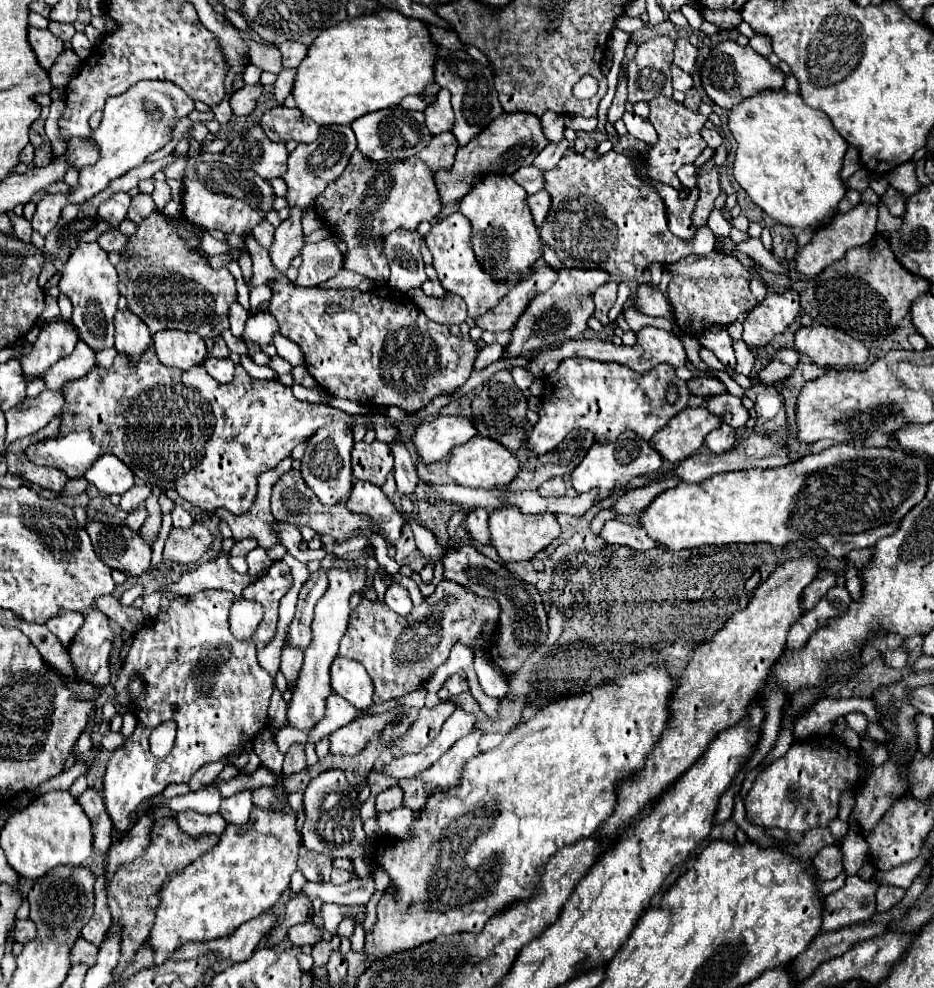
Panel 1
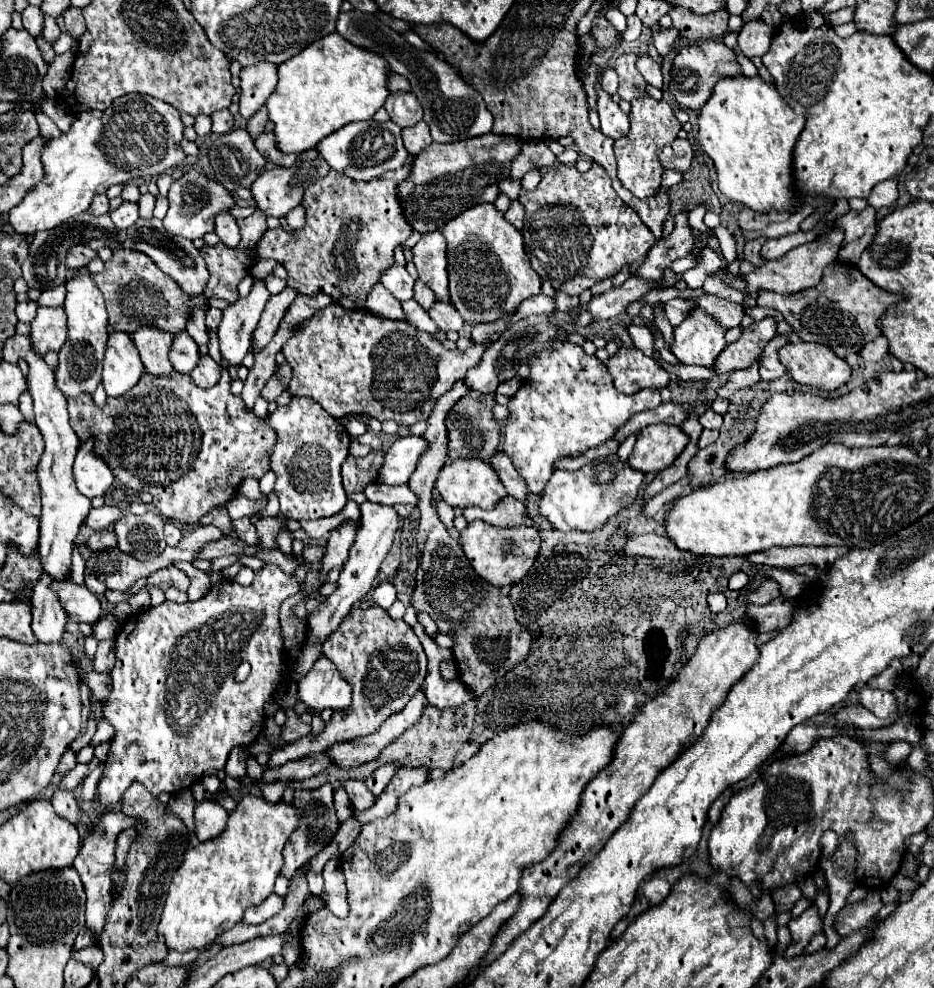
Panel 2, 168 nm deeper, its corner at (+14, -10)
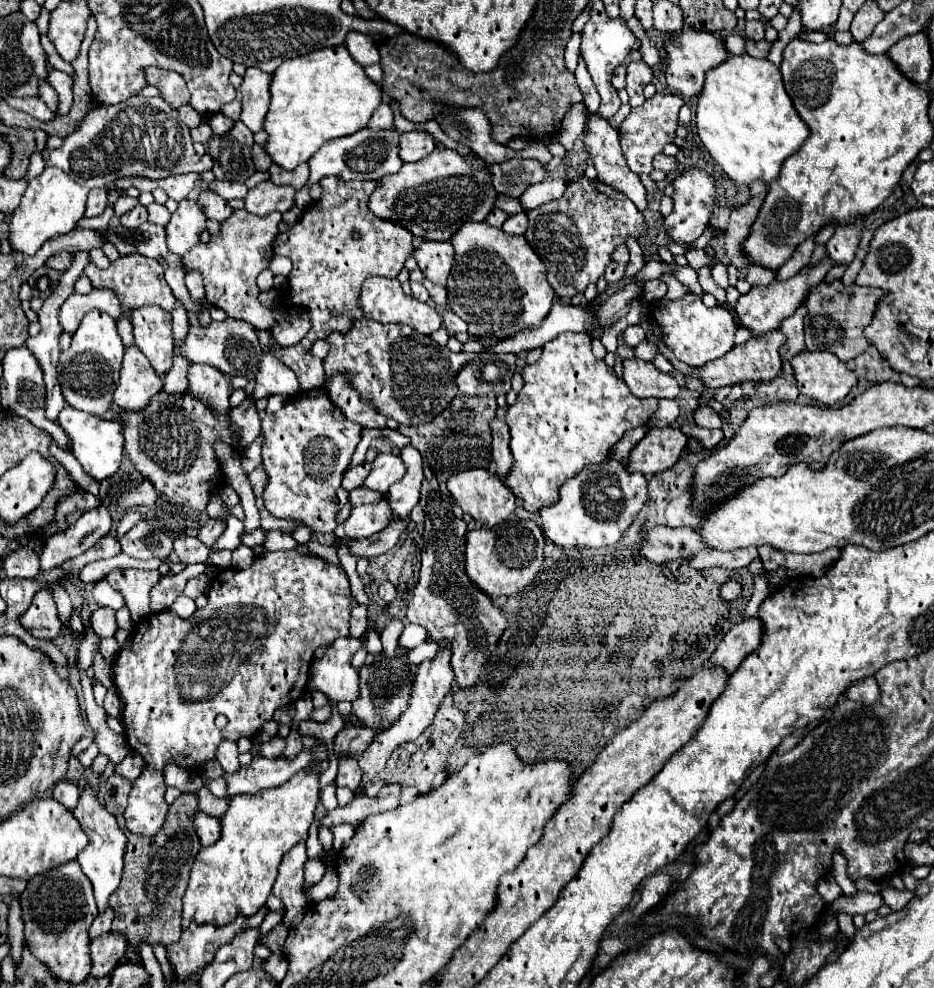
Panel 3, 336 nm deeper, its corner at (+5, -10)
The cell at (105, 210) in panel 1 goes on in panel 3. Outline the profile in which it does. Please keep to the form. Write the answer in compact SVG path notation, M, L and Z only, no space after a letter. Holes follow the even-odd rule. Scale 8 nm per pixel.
M93 190L91 198L87 200L85 216L87 218L95 218L95 216L103 214L105 208L107 208L107 190Z

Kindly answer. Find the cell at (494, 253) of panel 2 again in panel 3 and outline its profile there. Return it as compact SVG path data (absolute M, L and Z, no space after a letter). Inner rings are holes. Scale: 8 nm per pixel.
M465 222L451 238L451 244L455 248L455 262L447 280L449 306L469 324L471 336L491 340L507 338L523 330L523 326L539 326L539 322L549 314L555 290L551 290L551 284L545 278L543 262L537 258L525 236L511 236L487 222Z

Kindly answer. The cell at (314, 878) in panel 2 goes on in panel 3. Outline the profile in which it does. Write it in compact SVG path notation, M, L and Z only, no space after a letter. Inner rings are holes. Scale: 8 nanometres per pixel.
M309 860L305 866L305 886L311 888L313 884L319 884L325 876L325 864L321 860Z

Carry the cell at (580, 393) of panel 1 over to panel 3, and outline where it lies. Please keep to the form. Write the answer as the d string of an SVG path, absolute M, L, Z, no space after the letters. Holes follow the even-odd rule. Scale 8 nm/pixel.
M559 334L557 338L549 340L545 346L543 346L543 352L541 352L541 358L533 364L533 366L527 366L525 372L523 372L523 380L525 380L525 386L523 390L519 392L517 396L517 402L507 410L507 424L511 428L511 452L515 456L515 474L511 474L511 478L505 478L505 484L511 488L511 492L521 500L523 508L527 512L539 512L543 506L551 506L559 500L559 488L563 486L565 480L577 476L587 464L599 464L603 460L607 460L607 454L611 450L611 446L631 428L637 428L641 424L647 422L647 418L651 418L651 414L659 408L659 398L637 398L631 394L631 390L627 388L627 384L623 380L617 378L615 370L611 366L605 364L605 360L599 360L593 356L591 352L591 336L589 334Z

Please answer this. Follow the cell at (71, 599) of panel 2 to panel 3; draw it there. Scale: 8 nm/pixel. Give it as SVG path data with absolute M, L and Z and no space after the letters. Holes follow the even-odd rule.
M97 608L93 610L93 630L101 638L109 638L117 632L117 622L115 622L115 612L111 608Z

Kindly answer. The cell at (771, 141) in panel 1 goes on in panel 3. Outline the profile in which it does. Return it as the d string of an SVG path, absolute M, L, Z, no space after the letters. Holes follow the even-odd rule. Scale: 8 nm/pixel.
M731 56L717 68L713 68L707 78L703 92L697 98L697 132L703 146L709 150L713 160L725 170L725 174L737 186L749 186L755 180L761 180L769 186L773 180L779 178L783 162L791 156L791 148L801 148L805 138L809 136L809 126L797 114L791 98L787 96L781 80L781 72L773 66L767 58L751 58L751 56Z

